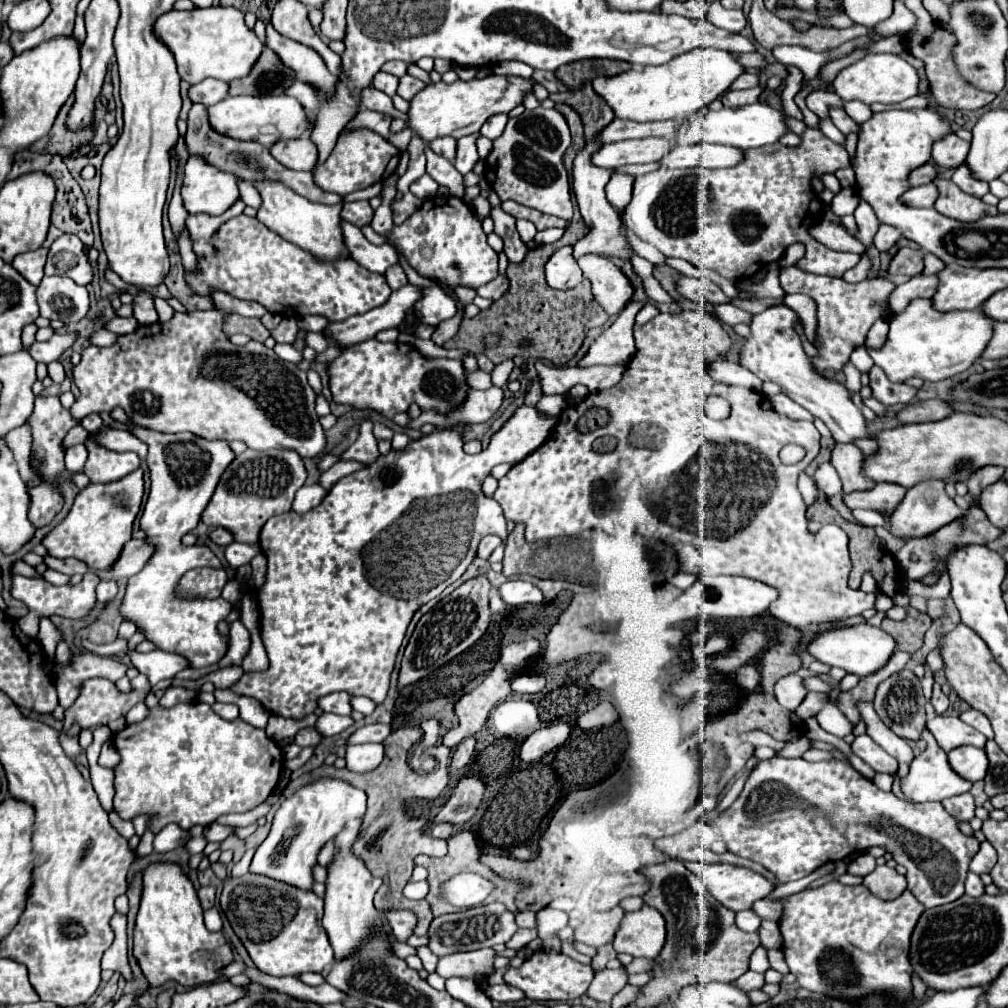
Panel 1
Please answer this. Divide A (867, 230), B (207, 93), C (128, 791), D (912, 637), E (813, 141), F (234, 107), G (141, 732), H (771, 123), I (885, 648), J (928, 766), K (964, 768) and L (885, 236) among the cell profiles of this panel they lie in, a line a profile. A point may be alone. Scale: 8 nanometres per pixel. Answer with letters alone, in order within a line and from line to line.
A
B
C G
D
E
F
H
I
J
K
L

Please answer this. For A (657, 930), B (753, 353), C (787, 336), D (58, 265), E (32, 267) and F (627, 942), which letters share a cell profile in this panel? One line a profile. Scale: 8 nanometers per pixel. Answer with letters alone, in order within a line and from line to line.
A F
B C
D
E

